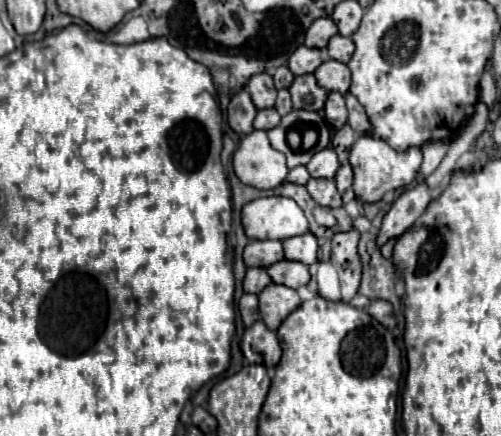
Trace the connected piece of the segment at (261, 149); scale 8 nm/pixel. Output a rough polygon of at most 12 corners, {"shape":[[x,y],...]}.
{"shape":[[264,130],[240,140],[234,170],[244,184],[276,188],[288,176],[284,154]]}

